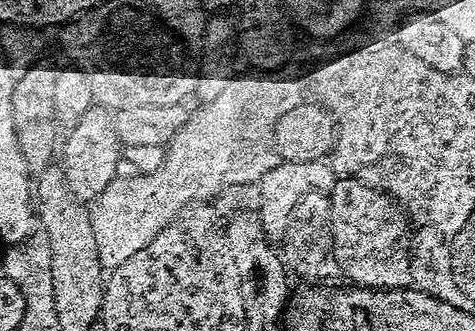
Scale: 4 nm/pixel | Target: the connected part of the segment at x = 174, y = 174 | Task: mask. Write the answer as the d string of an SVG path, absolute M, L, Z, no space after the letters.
M232 76L223 83L223 87L220 90L214 91L212 100L208 106L200 108L196 114L192 113L184 122L182 129L179 130L177 136L172 140L171 145L166 149L165 162L160 165L159 171L155 174L133 174L131 178L126 176L120 176L110 182L109 186L105 188L105 192L100 194L97 208L94 207L92 211L92 218L94 220L94 231L97 237L98 255L101 259L101 264L104 271L110 272L121 267L125 264L130 257L136 252L141 252L142 248L148 247L152 243L153 239L165 231L168 226L174 225L183 215L185 208L193 206L195 204L201 204L203 202L209 202L213 198L217 197L222 190L227 190L230 186L247 186L250 182L262 183L264 179L268 177L280 165L281 159L277 151L275 151L275 129L277 124L281 120L281 116L285 116L287 112L293 112L293 108L304 105L305 98L303 98L303 90L305 94L305 86L298 82L295 78L275 78L279 76L255 76L259 78L238 78L238 76Z

